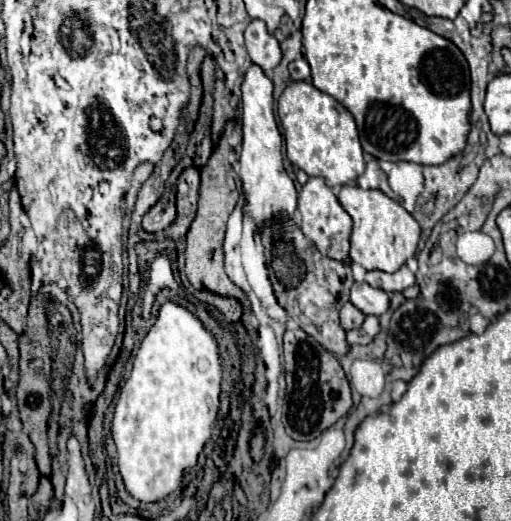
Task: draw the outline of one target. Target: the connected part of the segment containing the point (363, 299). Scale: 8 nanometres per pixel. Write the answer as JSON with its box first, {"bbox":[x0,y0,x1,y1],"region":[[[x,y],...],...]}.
{"bbox":[350,282,390,316],"region":[[[354,282],[350,292],[350,302],[364,314],[374,314],[374,316],[382,316],[390,306],[388,294],[380,288],[372,288],[366,282]]]}

